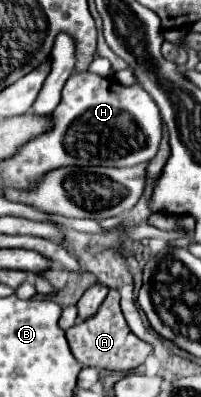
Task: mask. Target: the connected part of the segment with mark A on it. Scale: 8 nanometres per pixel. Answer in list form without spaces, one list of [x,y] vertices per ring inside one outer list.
[[[108,291],[108,297],[100,305],[98,313],[66,331],[66,339],[70,345],[72,355],[84,365],[84,367],[96,367],[96,369],[110,369],[110,371],[128,371],[138,367],[146,355],[152,353],[152,345],[138,339],[126,325],[124,315],[120,311],[120,297],[118,291]]]

